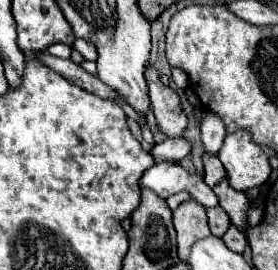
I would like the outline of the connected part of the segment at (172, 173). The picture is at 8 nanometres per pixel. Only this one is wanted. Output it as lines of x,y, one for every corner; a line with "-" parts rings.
156,163
154,167
150,167
142,175
140,187
154,191
162,199
168,199
170,195
180,191
188,191
191,192
192,198
202,203
204,207
218,205
216,195
208,189
202,179
198,179
196,175
190,175
186,169
174,163

